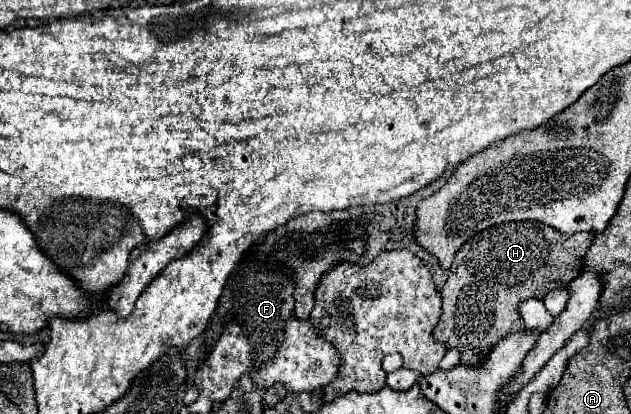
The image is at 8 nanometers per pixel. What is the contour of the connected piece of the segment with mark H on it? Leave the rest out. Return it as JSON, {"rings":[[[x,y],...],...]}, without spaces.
{"rings":[[[516,220],[516,222],[502,222],[494,224],[470,238],[448,270],[448,282],[442,286],[442,316],[438,326],[434,328],[434,338],[448,348],[458,348],[462,352],[460,362],[476,366],[478,362],[486,360],[490,346],[504,338],[512,330],[522,330],[524,320],[518,314],[520,302],[528,298],[544,298],[554,288],[568,286],[584,266],[584,256],[594,240],[592,232],[578,232],[578,234],[562,234],[552,226],[536,220]]]}

